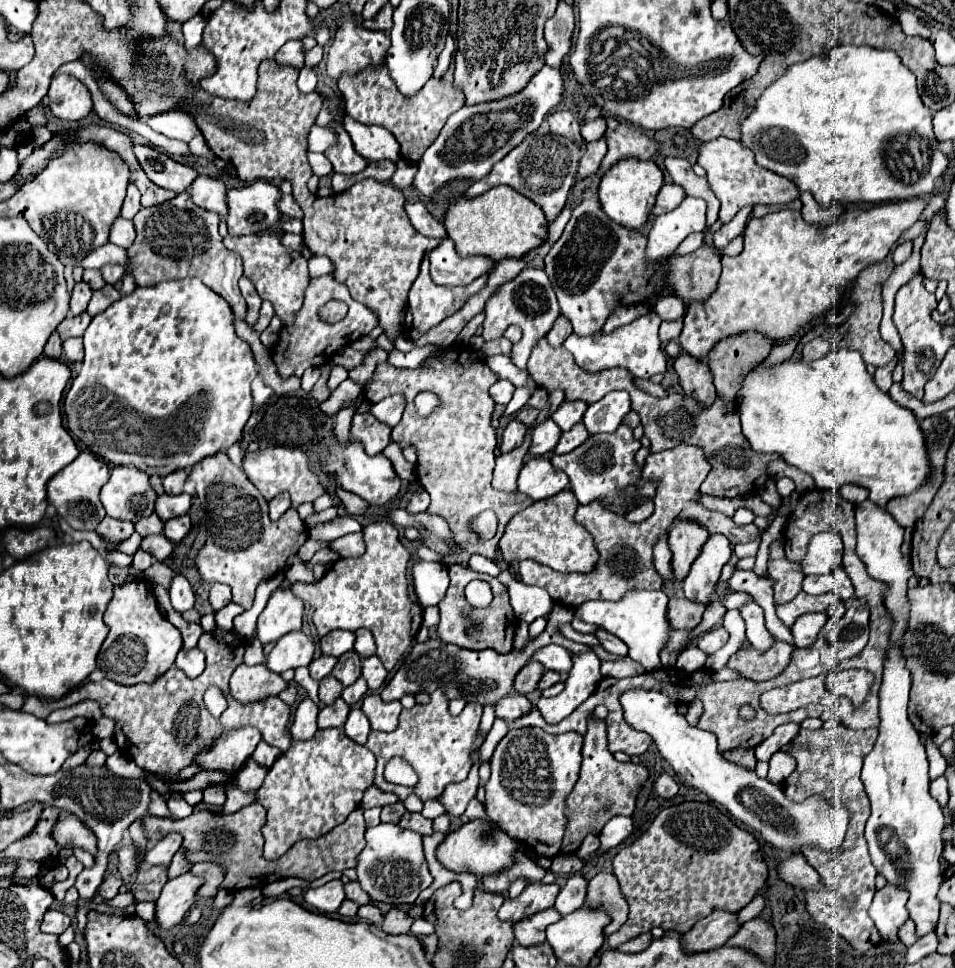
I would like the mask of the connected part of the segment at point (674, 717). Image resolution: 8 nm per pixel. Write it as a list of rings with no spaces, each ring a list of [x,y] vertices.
[[[626,690],[620,696],[620,704],[624,720],[630,722],[634,730],[650,734],[658,752],[670,762],[676,774],[680,774],[690,786],[708,794],[718,804],[726,806],[736,820],[758,830],[772,846],[784,852],[800,852],[804,844],[816,844],[826,852],[840,848],[848,828],[846,808],[830,806],[824,796],[810,796],[802,804],[794,804],[784,796],[780,786],[766,778],[758,778],[752,770],[730,764],[718,752],[716,736],[712,732],[688,726],[686,718],[678,714],[676,704],[670,702],[670,698],[660,690]]]

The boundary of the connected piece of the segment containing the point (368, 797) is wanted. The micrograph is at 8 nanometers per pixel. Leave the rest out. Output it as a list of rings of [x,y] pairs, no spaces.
[[[370,786],[366,792],[364,792],[364,798],[360,802],[360,806],[366,810],[366,808],[372,808],[372,806],[388,806],[392,802],[398,802],[398,796],[394,794],[388,794],[388,792],[378,792],[376,786]]]

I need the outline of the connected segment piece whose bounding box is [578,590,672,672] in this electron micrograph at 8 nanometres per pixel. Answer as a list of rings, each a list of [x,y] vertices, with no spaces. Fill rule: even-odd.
[[[630,590],[626,592],[626,596],[622,600],[616,602],[604,602],[604,600],[592,600],[592,602],[584,602],[582,606],[578,606],[578,614],[582,616],[584,622],[594,624],[614,636],[618,636],[622,642],[626,642],[626,646],[630,648],[630,656],[632,660],[640,662],[646,672],[654,672],[660,670],[660,650],[664,648],[668,634],[670,634],[670,624],[666,618],[666,610],[668,610],[668,596],[662,590]]]

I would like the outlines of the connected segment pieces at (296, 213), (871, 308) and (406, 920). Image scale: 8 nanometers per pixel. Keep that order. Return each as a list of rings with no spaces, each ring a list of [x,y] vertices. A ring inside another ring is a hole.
[[[282,182],[280,186],[280,192],[282,192],[282,198],[278,200],[278,208],[280,208],[280,212],[284,214],[284,216],[288,216],[288,218],[302,218],[302,210],[300,210],[300,206],[294,202],[294,198],[292,198],[292,186],[290,186],[290,182]]]
[[[919,220],[909,229],[907,229],[896,243],[893,245],[886,260],[880,262],[880,264],[874,264],[874,266],[868,266],[864,268],[858,278],[854,280],[854,284],[850,288],[850,302],[856,306],[852,310],[852,314],[844,320],[844,324],[840,326],[834,326],[830,332],[824,332],[822,336],[810,340],[808,344],[804,344],[802,348],[802,354],[804,354],[804,360],[816,360],[832,350],[838,350],[838,348],[850,348],[850,350],[858,350],[862,354],[862,360],[866,364],[872,364],[872,366],[886,366],[892,358],[894,358],[894,350],[880,338],[880,332],[878,332],[878,326],[880,326],[880,320],[882,320],[882,298],[880,298],[880,288],[882,288],[882,282],[890,276],[892,268],[894,268],[894,262],[892,254],[896,247],[904,243],[906,240],[914,240],[925,229],[925,222]]]
[[[392,908],[382,922],[382,930],[386,934],[410,934],[410,926],[412,926],[412,918],[398,908]]]

